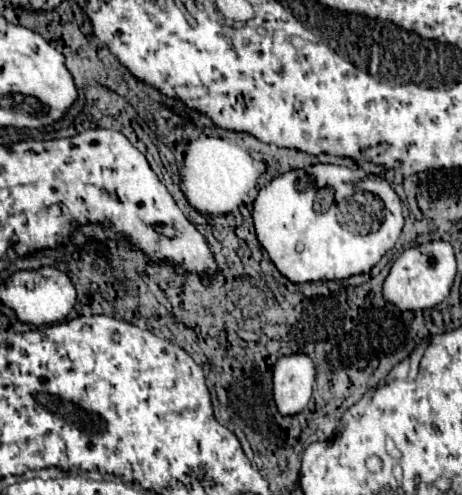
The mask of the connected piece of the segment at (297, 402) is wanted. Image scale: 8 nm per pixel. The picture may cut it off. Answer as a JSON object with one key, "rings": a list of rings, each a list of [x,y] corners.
{"rings":[[[284,356],[274,368],[274,402],[284,416],[298,414],[312,396],[314,364],[308,356]]]}

